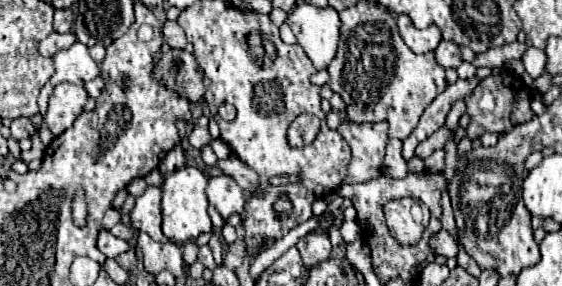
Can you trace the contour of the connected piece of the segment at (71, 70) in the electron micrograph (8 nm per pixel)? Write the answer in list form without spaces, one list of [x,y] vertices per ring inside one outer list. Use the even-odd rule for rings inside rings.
[[[76,41],[70,49],[64,49],[64,51],[58,51],[54,55],[54,67],[56,67],[56,73],[48,79],[48,83],[42,87],[40,91],[40,99],[38,99],[38,105],[40,105],[40,113],[46,115],[46,107],[48,107],[48,97],[52,93],[52,89],[58,85],[58,83],[74,83],[74,85],[84,85],[86,81],[92,81],[94,77],[100,75],[100,67],[98,63],[90,57],[88,53],[88,47],[82,45],[80,41]]]

